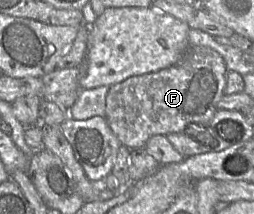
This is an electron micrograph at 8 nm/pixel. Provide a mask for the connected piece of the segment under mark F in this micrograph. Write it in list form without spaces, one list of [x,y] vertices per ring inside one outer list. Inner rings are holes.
[[[189,45],[175,65],[110,86],[104,118],[122,145],[130,151],[144,148],[154,135],[183,133],[189,124],[209,123],[225,95],[227,73],[224,59],[215,50]]]

